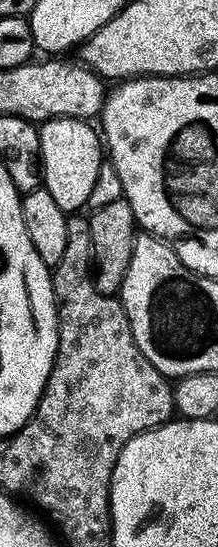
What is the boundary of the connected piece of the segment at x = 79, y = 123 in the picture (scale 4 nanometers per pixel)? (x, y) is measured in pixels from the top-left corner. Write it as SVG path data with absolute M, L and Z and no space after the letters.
M56 116L39 125L43 187L53 196L54 202L58 202L58 206L69 214L79 213L87 205L90 190L94 190L94 178L98 178L102 163L102 136L92 126L87 120L66 116Z

